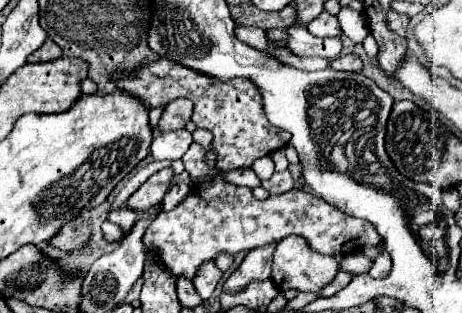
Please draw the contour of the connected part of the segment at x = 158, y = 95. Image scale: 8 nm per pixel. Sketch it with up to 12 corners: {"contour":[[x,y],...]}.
{"contour":[[161,58],[123,90],[147,108],[193,102],[219,170],[249,168],[291,134],[247,78],[219,82]]}

